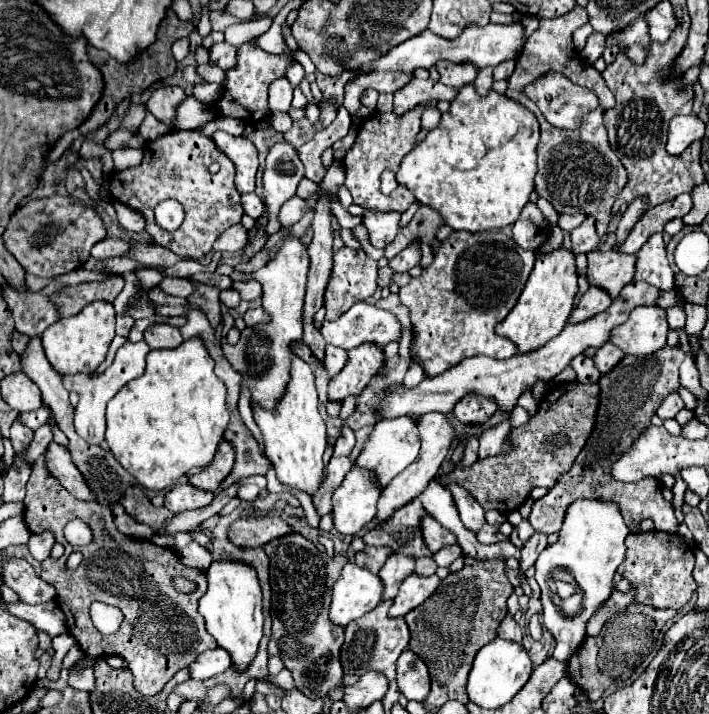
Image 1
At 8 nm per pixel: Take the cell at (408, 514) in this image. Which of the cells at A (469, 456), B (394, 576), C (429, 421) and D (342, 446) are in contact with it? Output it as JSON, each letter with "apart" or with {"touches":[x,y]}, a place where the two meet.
{"A":"apart","B":{"touches":[406,554]},"C":{"touches":[397,509]},"D":"apart"}

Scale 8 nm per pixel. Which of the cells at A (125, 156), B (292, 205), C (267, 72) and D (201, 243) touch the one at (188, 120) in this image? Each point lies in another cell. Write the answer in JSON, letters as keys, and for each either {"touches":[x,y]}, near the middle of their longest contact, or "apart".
{"A":"apart","B":"apart","C":{"touches":[213,111]},"D":{"touches":[185,128]}}

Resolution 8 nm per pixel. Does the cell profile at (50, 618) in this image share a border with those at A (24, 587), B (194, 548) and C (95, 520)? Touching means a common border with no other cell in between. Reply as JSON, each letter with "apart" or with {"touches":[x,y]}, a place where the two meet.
{"A":{"touches":[36,603]},"B":"apart","C":{"touches":[64,612]}}

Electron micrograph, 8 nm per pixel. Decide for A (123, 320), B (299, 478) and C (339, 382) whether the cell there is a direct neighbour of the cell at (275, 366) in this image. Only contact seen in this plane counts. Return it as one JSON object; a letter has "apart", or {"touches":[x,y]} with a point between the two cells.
{"A":"apart","B":{"touches":[283,394]},"C":"apart"}

